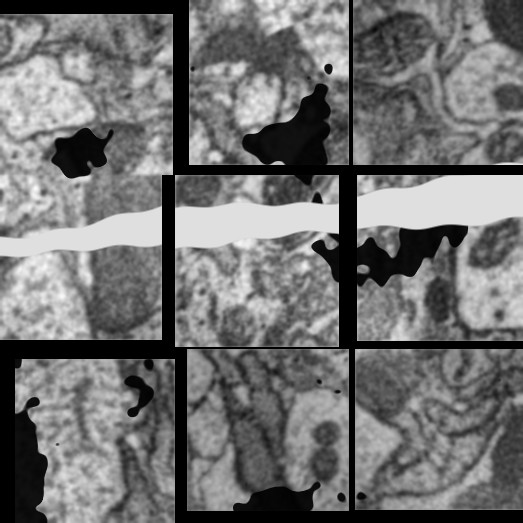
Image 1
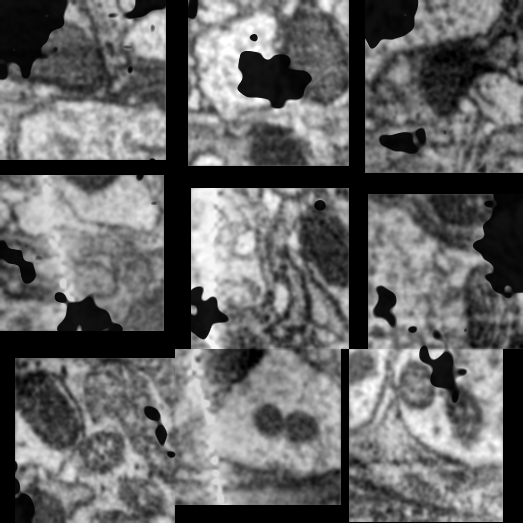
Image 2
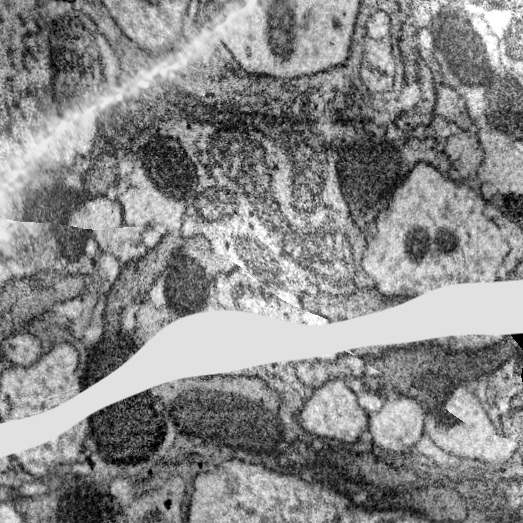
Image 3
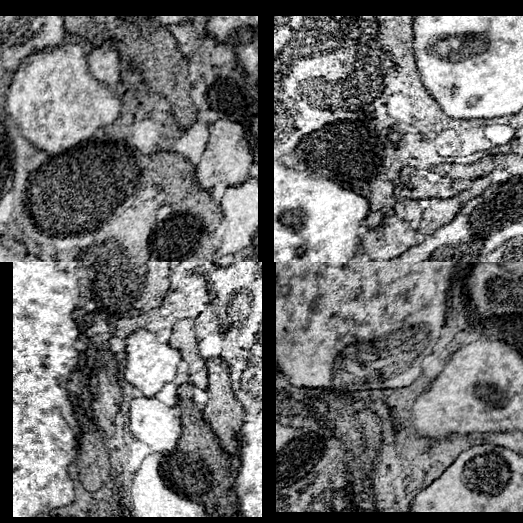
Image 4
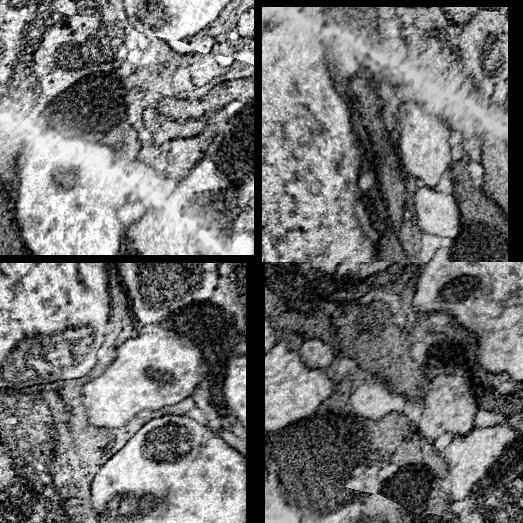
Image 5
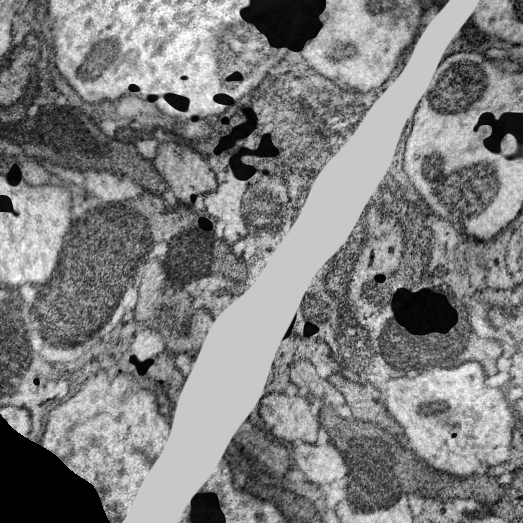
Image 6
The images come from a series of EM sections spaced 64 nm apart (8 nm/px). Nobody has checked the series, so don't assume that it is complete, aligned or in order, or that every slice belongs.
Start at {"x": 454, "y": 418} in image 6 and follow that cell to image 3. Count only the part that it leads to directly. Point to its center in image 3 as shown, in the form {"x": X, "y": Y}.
{"x": 432, "y": 238}

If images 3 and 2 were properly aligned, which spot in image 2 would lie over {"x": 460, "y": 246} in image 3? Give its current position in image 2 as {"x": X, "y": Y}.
{"x": 318, "y": 430}

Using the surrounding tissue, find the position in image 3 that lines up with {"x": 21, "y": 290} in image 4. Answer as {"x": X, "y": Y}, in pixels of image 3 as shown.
{"x": 230, "y": 513}

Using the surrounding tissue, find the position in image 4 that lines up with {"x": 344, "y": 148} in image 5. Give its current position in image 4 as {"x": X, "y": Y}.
{"x": 57, "y": 354}

